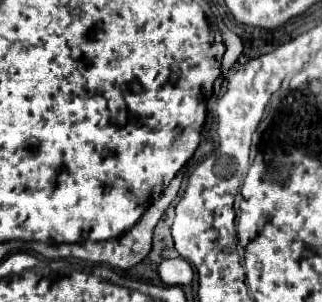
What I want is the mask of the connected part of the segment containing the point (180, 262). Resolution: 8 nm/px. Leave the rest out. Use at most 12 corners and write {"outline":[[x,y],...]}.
{"outline":[[165,259],[159,279],[165,285],[191,285],[193,269],[185,259]]}

